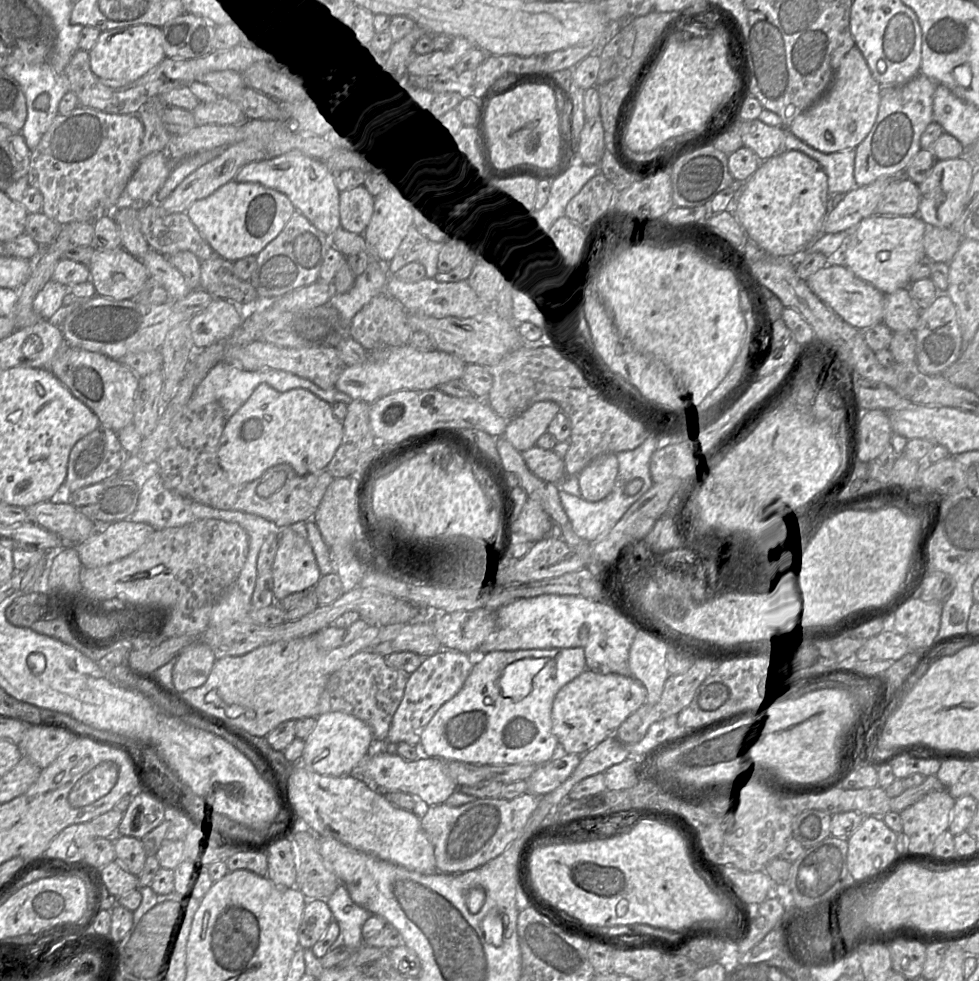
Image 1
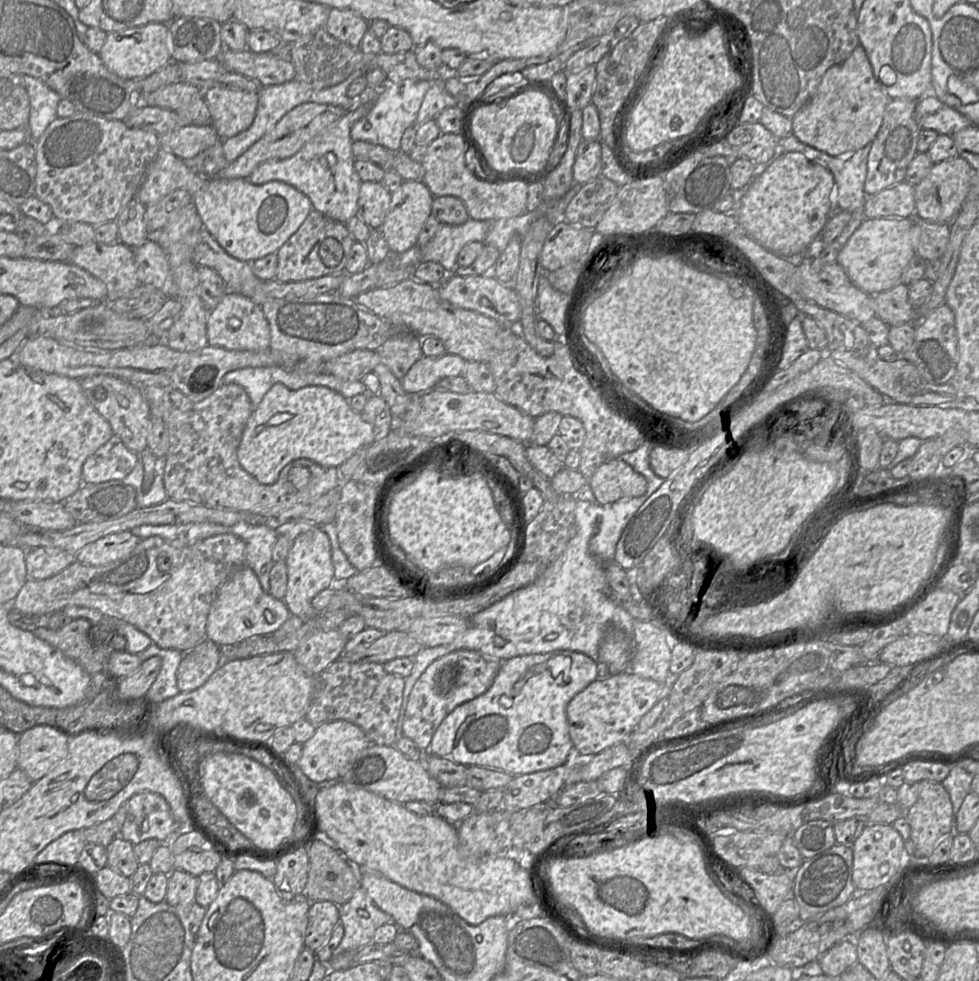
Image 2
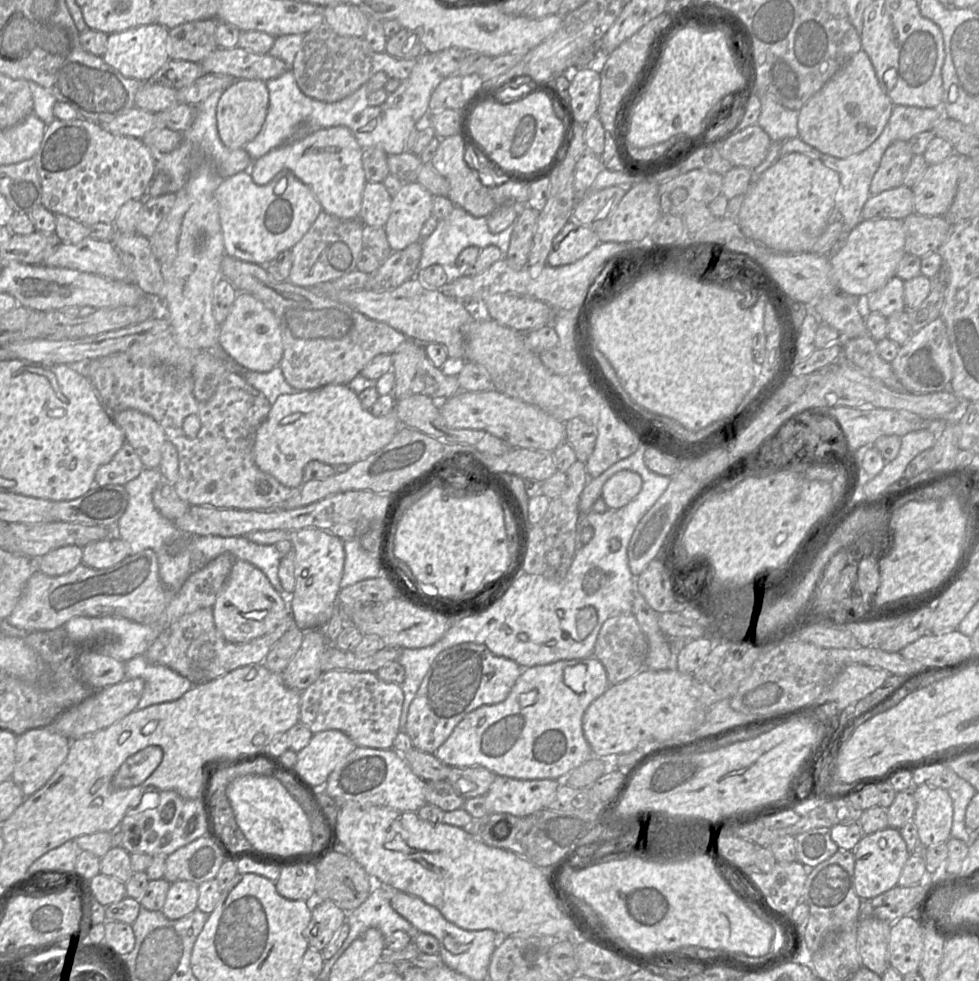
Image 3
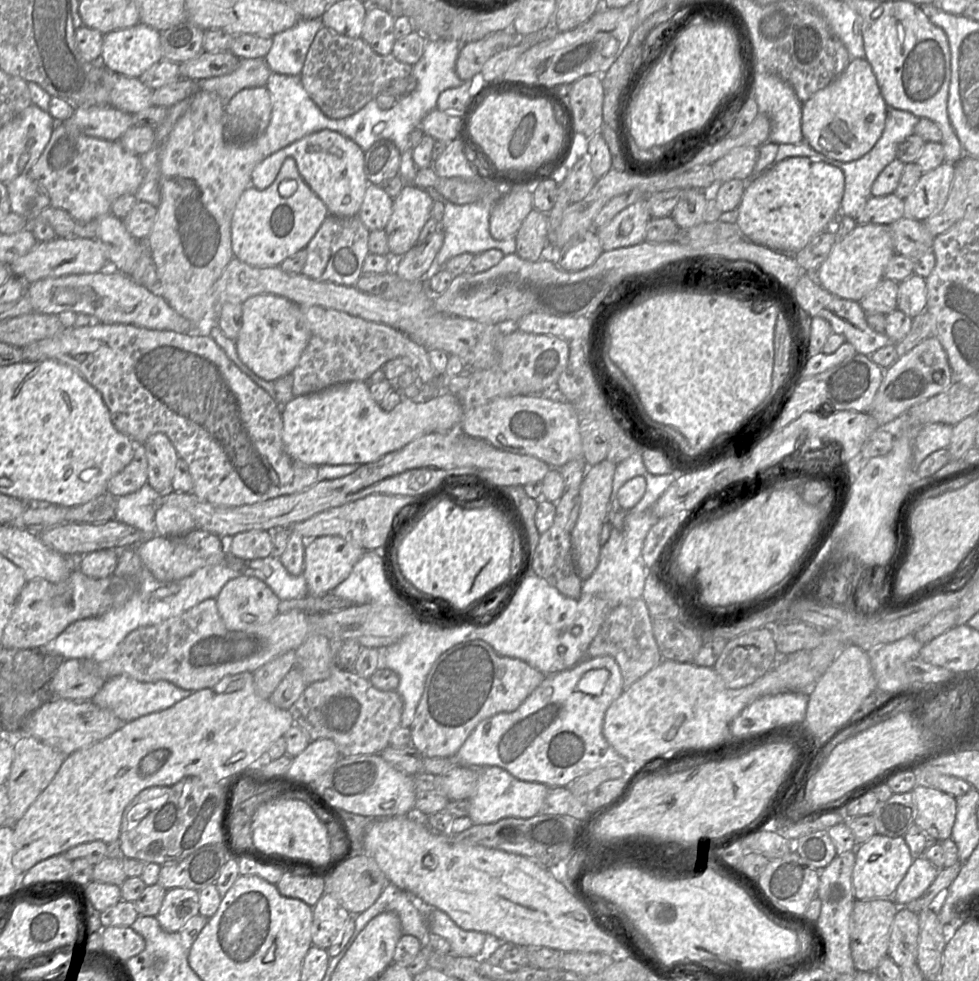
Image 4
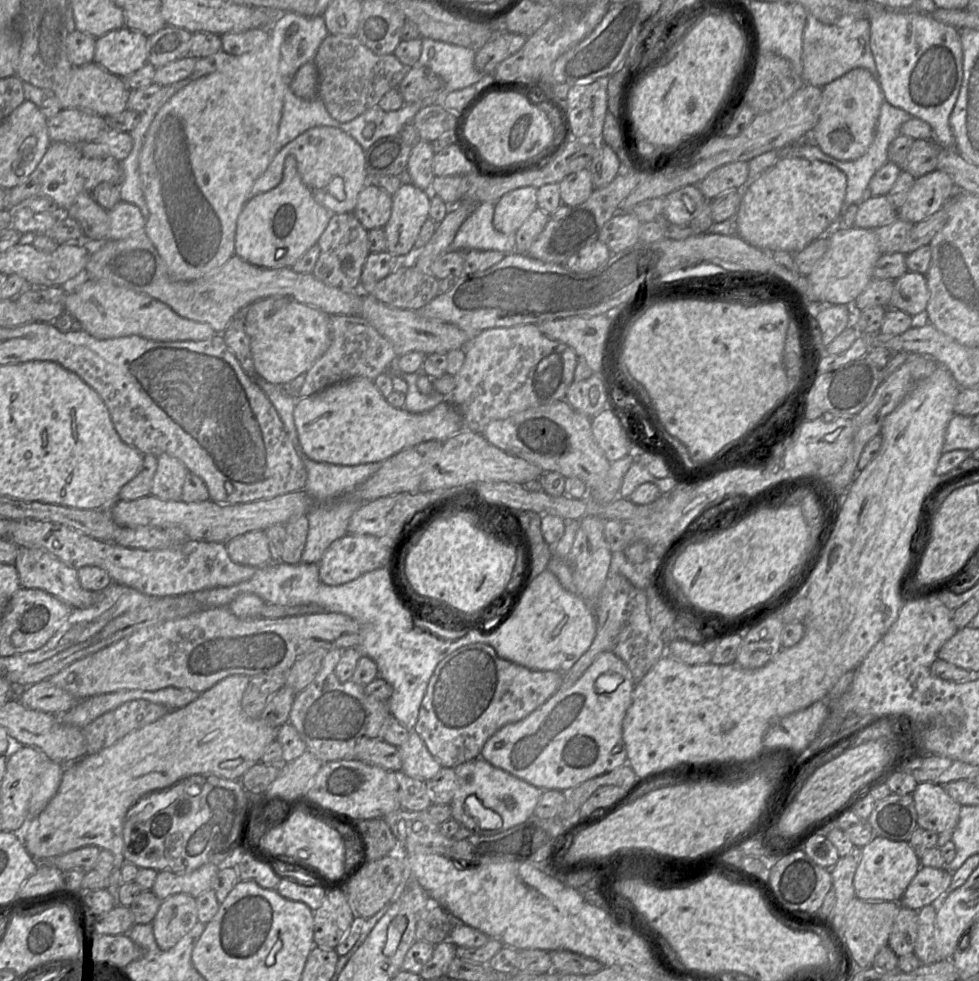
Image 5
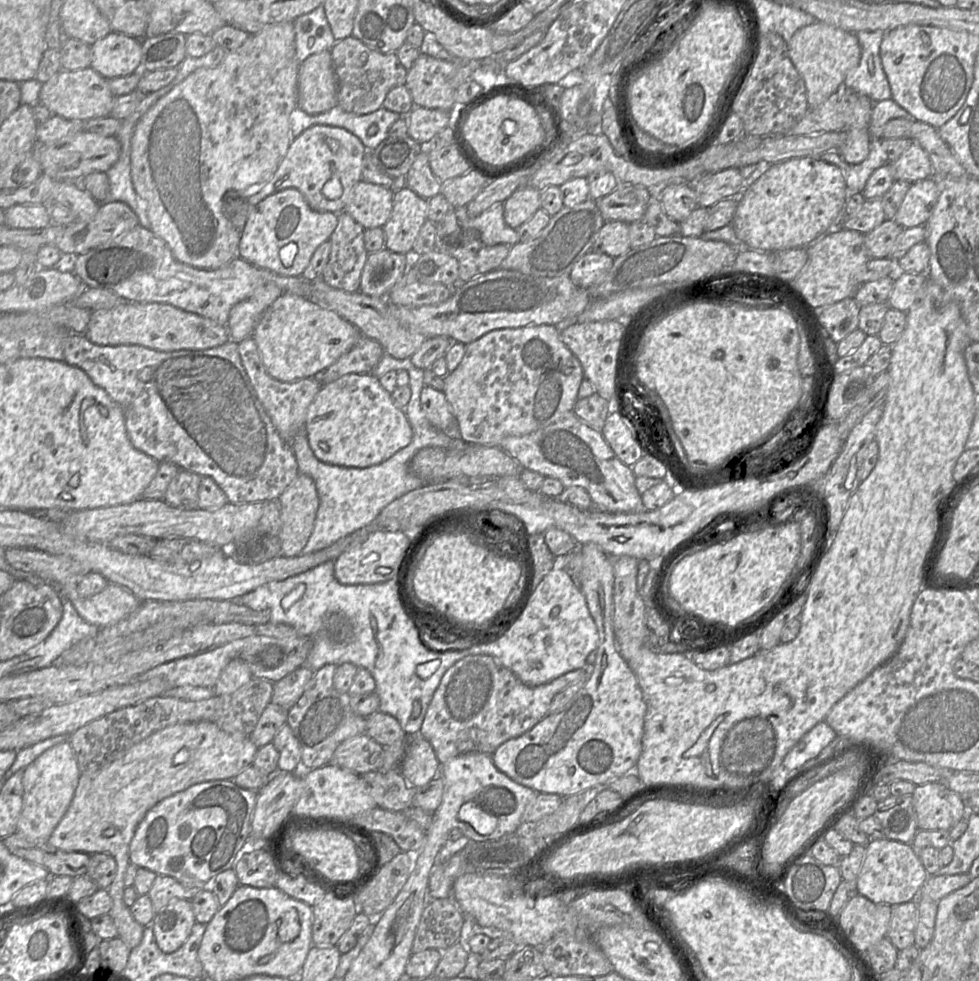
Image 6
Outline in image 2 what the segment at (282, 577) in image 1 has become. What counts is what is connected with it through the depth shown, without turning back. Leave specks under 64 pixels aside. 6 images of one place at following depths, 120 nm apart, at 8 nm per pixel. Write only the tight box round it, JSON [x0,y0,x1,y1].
[280,520,334,623]

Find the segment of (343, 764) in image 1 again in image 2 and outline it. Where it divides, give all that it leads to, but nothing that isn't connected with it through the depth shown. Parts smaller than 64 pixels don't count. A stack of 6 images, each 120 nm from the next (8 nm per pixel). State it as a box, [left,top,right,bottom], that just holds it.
[297,720,371,785]

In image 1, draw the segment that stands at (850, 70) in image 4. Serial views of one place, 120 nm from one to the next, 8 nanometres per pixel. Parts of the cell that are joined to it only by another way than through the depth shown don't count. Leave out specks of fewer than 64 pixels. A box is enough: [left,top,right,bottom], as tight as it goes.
[787,46,881,154]

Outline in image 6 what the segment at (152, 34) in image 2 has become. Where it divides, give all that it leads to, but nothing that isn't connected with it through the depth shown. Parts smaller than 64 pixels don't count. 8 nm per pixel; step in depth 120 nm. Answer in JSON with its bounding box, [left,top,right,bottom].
[91,31,141,79]

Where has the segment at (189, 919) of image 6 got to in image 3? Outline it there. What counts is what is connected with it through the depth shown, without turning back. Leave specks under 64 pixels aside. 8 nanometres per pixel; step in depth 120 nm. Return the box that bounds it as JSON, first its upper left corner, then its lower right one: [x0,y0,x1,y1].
[163,881,198,920]

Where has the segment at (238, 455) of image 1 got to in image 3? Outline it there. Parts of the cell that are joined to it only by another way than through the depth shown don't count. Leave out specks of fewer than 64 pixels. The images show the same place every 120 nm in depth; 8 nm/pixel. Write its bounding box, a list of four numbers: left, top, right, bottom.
[254,385,400,488]

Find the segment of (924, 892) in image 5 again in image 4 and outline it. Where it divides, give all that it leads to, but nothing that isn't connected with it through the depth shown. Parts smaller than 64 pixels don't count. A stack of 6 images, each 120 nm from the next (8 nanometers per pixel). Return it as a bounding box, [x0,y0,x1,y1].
[893,857,939,907]

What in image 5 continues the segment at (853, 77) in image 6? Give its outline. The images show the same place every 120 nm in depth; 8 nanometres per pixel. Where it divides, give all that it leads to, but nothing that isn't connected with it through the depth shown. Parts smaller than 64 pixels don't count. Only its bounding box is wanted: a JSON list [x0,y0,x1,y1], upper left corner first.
[802,13,878,87]

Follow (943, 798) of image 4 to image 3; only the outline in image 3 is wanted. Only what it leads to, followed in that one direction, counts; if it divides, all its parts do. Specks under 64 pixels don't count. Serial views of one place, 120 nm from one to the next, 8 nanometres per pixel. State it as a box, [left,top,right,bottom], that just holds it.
[912,784,953,848]

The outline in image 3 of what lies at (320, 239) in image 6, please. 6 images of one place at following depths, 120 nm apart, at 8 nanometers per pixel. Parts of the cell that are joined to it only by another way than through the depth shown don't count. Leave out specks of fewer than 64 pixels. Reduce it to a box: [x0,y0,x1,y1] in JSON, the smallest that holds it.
[215,170,322,266]

